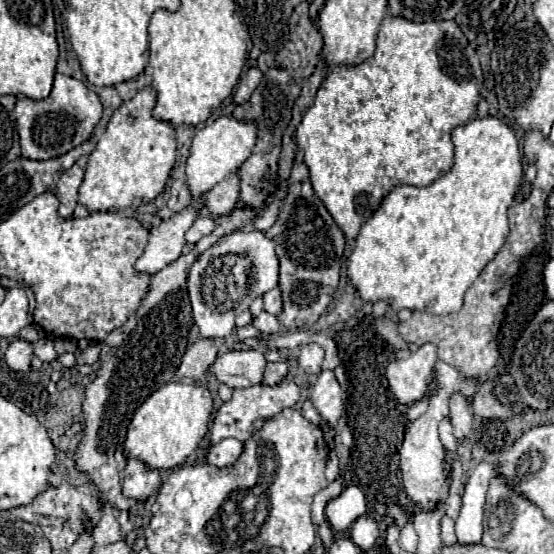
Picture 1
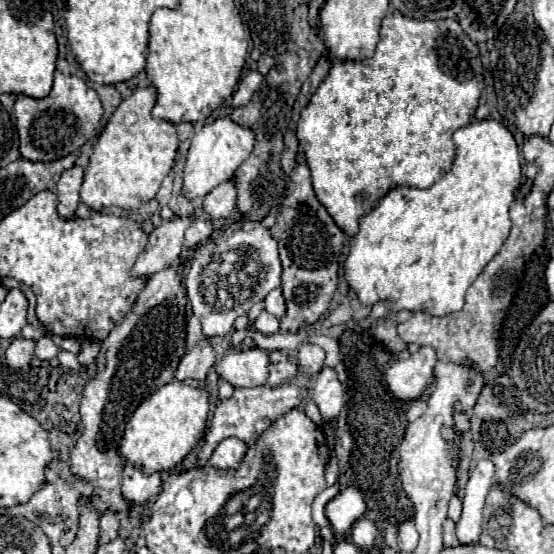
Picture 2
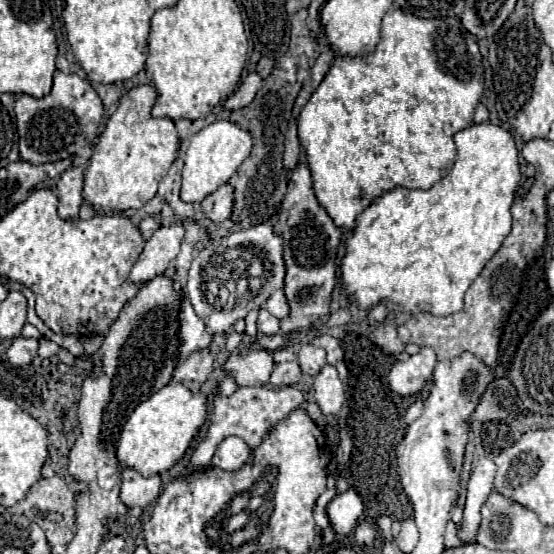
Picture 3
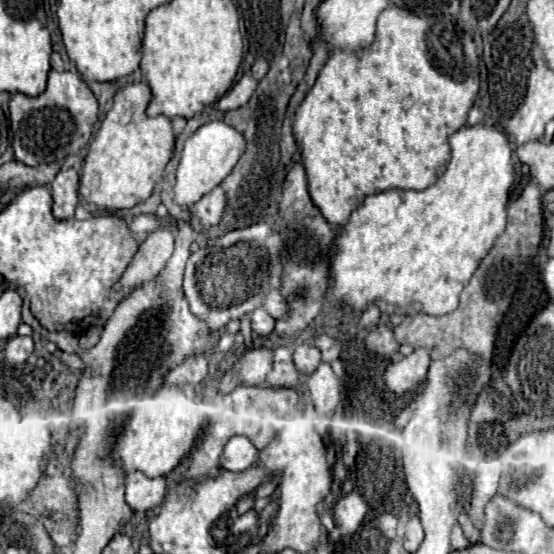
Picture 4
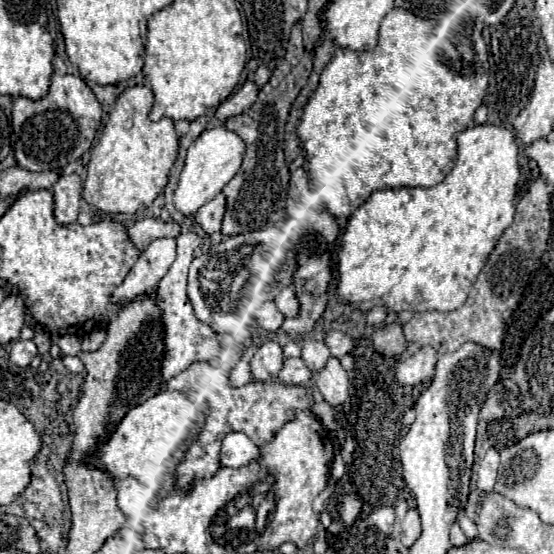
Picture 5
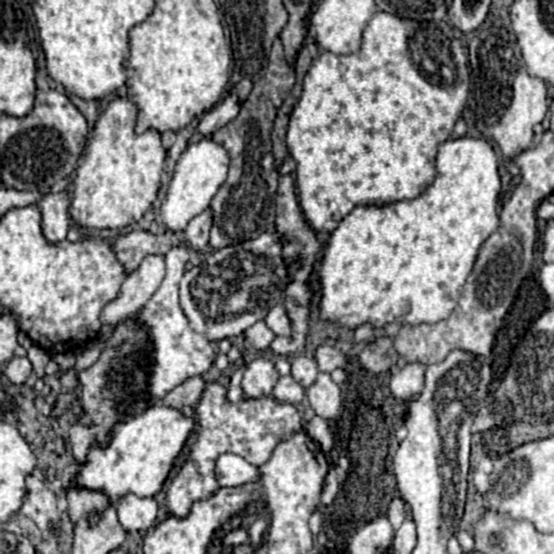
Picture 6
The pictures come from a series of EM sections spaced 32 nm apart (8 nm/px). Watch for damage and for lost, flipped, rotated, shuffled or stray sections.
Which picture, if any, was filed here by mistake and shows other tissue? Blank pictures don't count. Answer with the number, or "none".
none

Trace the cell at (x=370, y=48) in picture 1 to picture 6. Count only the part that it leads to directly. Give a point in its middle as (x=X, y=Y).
(x=338, y=25)

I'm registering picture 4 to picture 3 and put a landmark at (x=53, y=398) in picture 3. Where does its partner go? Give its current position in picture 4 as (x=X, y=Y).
(x=48, y=398)

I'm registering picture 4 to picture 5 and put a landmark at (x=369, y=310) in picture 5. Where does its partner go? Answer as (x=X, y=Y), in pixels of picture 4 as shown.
(x=361, y=314)

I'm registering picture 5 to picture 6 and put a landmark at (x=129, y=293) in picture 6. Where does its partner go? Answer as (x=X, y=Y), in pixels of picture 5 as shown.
(x=137, y=278)

